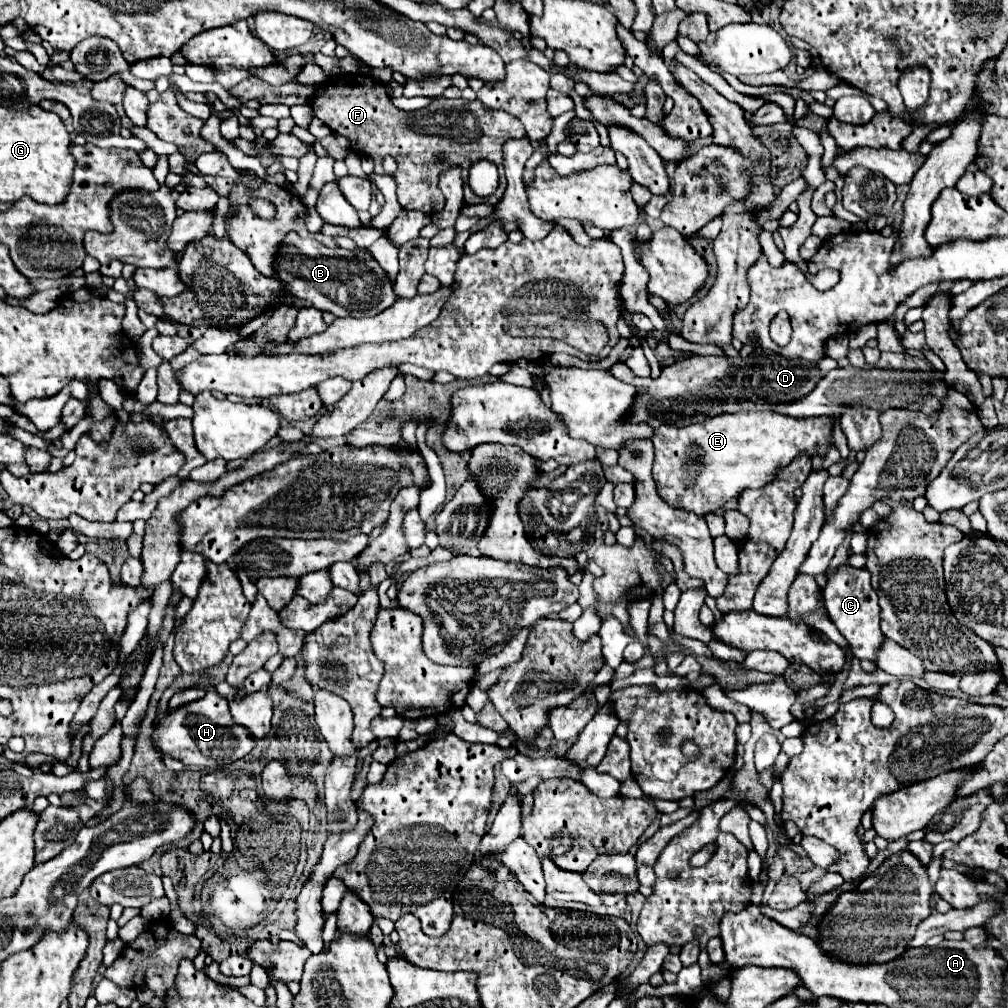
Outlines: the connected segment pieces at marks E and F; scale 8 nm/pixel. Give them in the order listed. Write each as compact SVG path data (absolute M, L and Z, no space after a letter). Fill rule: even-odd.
M764 404L752 408L750 412L722 414L722 416L706 418L704 422L688 424L682 428L662 426L656 430L652 442L654 442L654 454L656 454L652 474L654 474L654 482L656 482L656 490L660 498L664 502L670 502L670 506L692 512L696 516L706 516L710 512L720 510L730 498L740 496L746 488L762 488L770 484L776 476L776 470L788 466L796 456L806 454L808 458L812 456L826 458L828 448L834 446L830 416L798 420L798 418L780 414Z
M352 74L346 76L344 80L336 80L334 86L328 84L324 88L320 86L308 86L308 100L312 100L314 106L314 114L336 134L342 134L350 140L352 150L368 156L374 160L376 174L382 174L382 158L384 156L394 156L398 162L398 170L396 170L396 186L398 186L398 202L402 204L404 210L422 210L426 214L438 214L444 208L444 194L438 188L438 178L444 172L444 168L452 168L452 166L460 166L462 168L462 180L466 182L468 176L468 166L474 160L486 158L490 162L494 162L500 170L500 186L498 186L498 202L502 200L504 192L506 192L506 176L504 176L504 168L502 168L502 144L510 138L520 138L526 136L526 130L522 126L522 122L518 118L514 118L512 114L504 112L504 110L492 110L482 106L482 102L478 100L448 100L448 98L440 98L440 100L432 100L430 106L416 110L416 112L402 112L396 106L392 106L384 84L380 84L378 80L374 80L372 76L364 76L364 74ZM438 152L446 154L444 162L438 162L436 156Z

